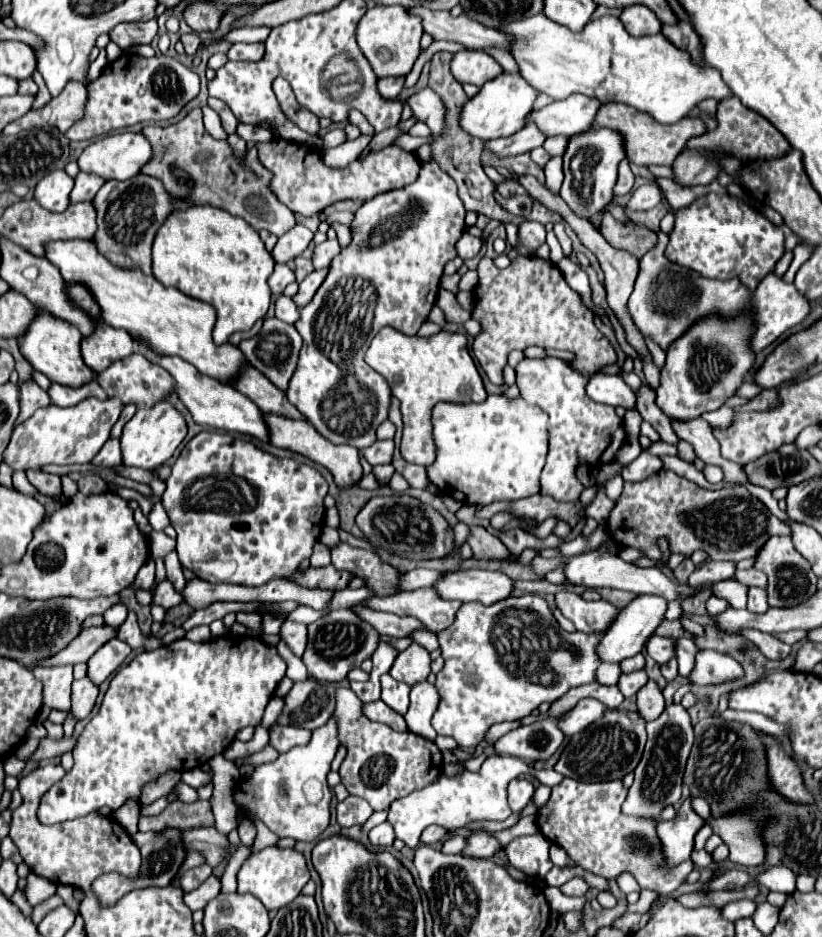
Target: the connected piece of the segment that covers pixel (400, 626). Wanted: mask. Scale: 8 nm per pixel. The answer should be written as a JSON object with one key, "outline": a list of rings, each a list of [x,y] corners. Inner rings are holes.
{"outline":[[[353,610],[359,618],[363,618],[365,622],[369,622],[371,626],[375,626],[375,630],[379,630],[383,636],[391,636],[391,638],[407,638],[411,636],[415,630],[425,628],[417,618],[413,616],[395,616],[395,614],[387,614],[387,612],[375,612],[375,610]]]}

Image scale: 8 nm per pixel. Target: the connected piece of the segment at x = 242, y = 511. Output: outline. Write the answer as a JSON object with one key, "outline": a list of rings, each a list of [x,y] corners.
{"outline":[[[209,430],[199,432],[191,442],[185,444],[181,454],[173,462],[171,476],[167,478],[165,484],[167,484],[167,488],[163,492],[163,508],[169,514],[171,526],[177,532],[179,560],[181,560],[183,568],[193,570],[197,574],[197,578],[201,578],[205,582],[231,582],[231,584],[243,584],[243,586],[261,586],[261,584],[267,584],[275,578],[291,578],[295,574],[295,570],[301,566],[301,562],[311,558],[313,546],[321,536],[323,516],[325,516],[323,498],[329,492],[327,480],[315,468],[311,468],[307,464],[301,464],[301,462],[295,462],[295,460],[289,460],[289,458],[277,458],[269,452],[263,452],[261,448],[257,448],[255,444],[251,444],[247,440],[233,438],[231,434],[217,434],[217,432],[209,432]]]}

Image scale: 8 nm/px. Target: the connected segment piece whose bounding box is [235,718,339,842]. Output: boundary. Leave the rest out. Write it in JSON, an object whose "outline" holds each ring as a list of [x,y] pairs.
{"outline":[[[331,718],[325,726],[313,730],[307,746],[291,748],[275,762],[257,766],[249,780],[241,780],[235,788],[237,806],[257,814],[277,836],[291,836],[303,842],[315,840],[329,826],[333,792],[327,784],[327,772],[337,746],[337,720]]]}

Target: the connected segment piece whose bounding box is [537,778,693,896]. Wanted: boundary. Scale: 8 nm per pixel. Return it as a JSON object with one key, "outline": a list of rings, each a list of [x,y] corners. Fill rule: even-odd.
{"outline":[[[563,778],[563,782],[551,788],[551,798],[537,812],[539,830],[547,840],[561,846],[587,872],[611,880],[629,872],[643,890],[651,888],[661,896],[671,894],[693,870],[693,862],[685,860],[679,866],[665,866],[663,846],[657,836],[659,818],[625,816],[621,812],[621,804],[627,798],[627,790],[629,786],[623,786],[623,780],[587,784]]]}

